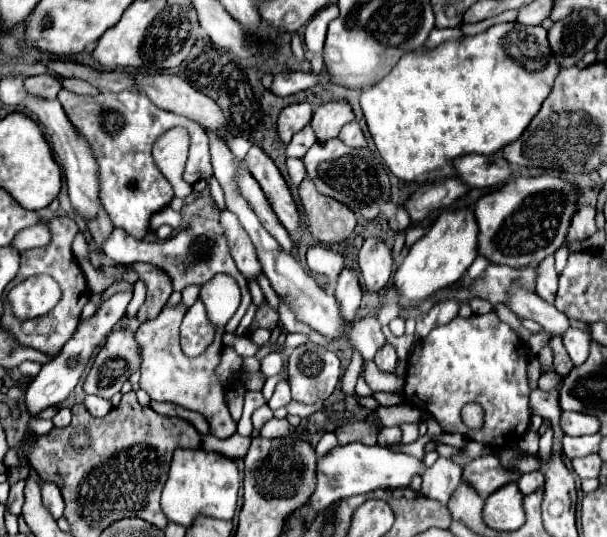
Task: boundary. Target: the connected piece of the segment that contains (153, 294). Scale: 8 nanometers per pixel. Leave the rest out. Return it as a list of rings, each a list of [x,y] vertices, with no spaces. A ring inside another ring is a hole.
[[[133,264],[133,268],[137,270],[139,280],[143,280],[147,286],[147,298],[137,312],[137,320],[147,322],[163,310],[167,298],[171,296],[171,280],[167,280],[167,274],[151,264]]]

